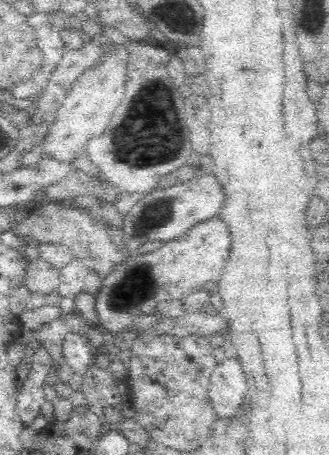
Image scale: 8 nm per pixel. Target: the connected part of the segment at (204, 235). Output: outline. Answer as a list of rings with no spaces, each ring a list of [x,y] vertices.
[[[212,218],[208,222],[196,224],[184,236],[162,244],[156,252],[129,254],[103,279],[96,293],[98,327],[113,334],[123,329],[131,329],[132,321],[136,317],[148,313],[157,316],[155,306],[158,301],[182,299],[206,282],[220,280],[230,256],[230,246],[232,238],[228,224],[222,218]]]

